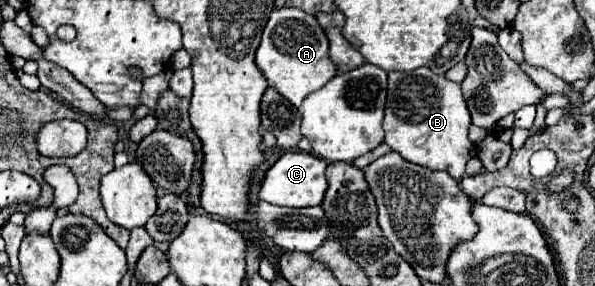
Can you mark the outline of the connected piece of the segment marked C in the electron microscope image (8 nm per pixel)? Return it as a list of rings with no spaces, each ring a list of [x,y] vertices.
[[[287,151],[273,163],[273,167],[267,169],[267,173],[261,181],[261,187],[259,187],[259,199],[273,203],[273,205],[285,205],[285,207],[319,205],[319,201],[323,201],[323,193],[327,189],[325,167],[327,167],[327,161],[323,161],[311,153]]]

